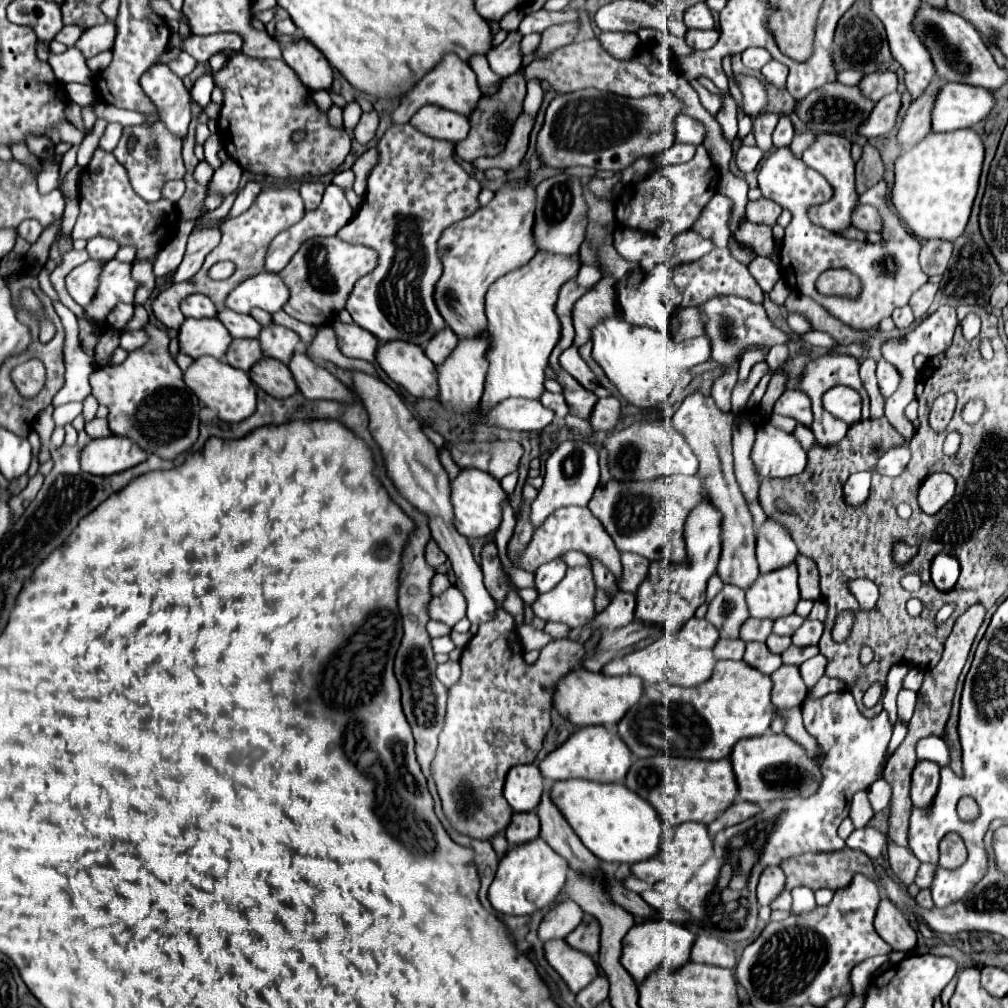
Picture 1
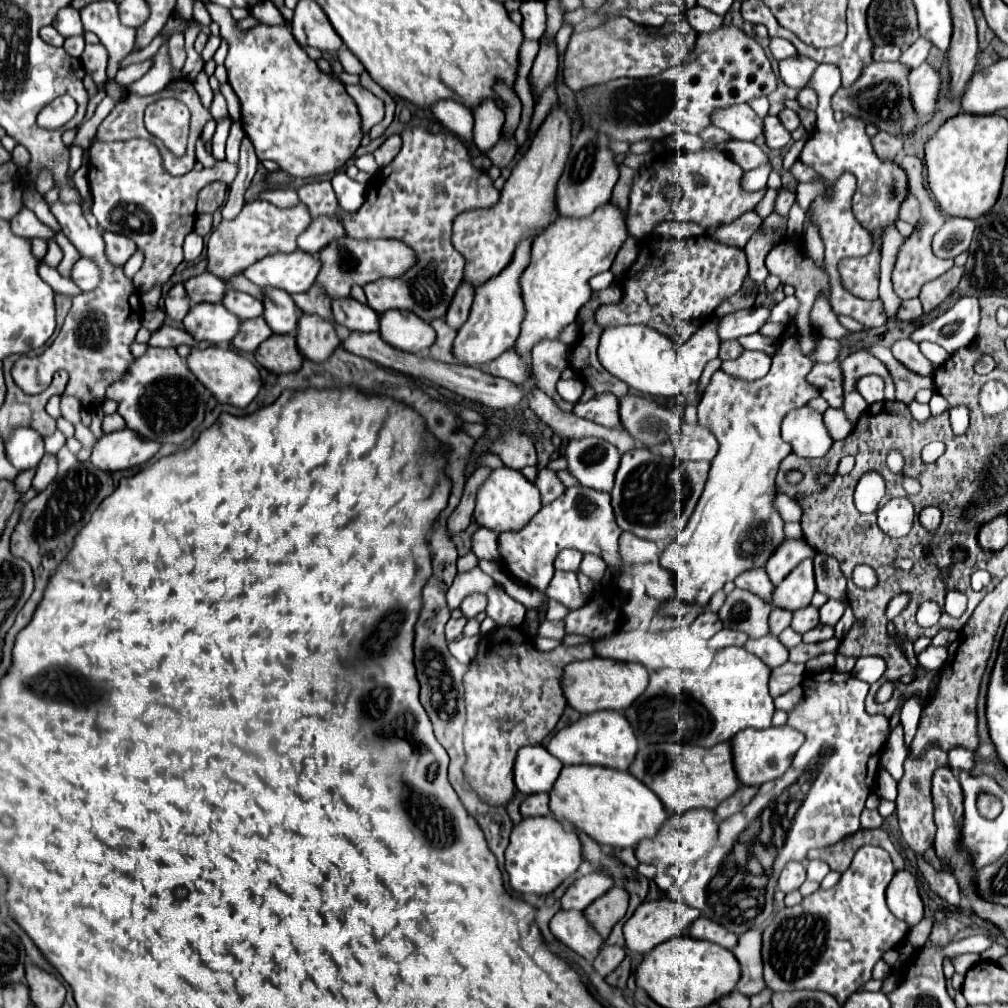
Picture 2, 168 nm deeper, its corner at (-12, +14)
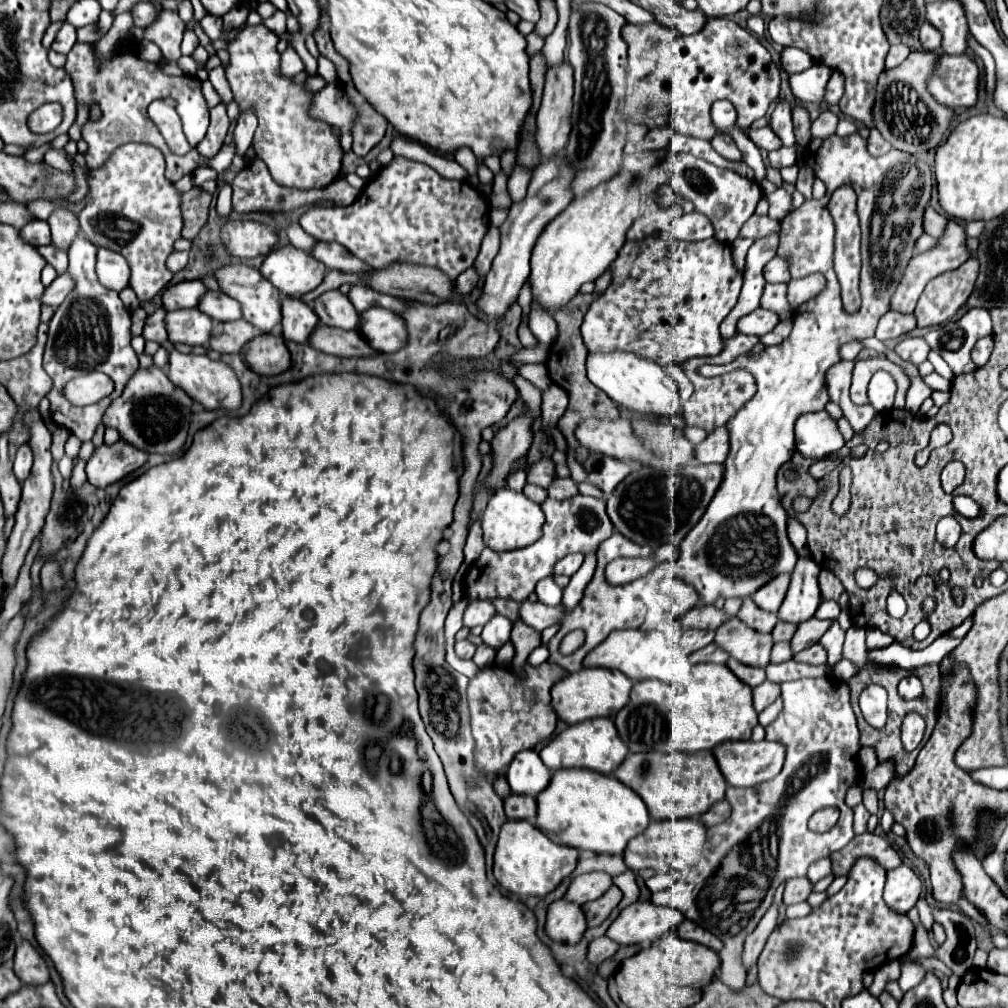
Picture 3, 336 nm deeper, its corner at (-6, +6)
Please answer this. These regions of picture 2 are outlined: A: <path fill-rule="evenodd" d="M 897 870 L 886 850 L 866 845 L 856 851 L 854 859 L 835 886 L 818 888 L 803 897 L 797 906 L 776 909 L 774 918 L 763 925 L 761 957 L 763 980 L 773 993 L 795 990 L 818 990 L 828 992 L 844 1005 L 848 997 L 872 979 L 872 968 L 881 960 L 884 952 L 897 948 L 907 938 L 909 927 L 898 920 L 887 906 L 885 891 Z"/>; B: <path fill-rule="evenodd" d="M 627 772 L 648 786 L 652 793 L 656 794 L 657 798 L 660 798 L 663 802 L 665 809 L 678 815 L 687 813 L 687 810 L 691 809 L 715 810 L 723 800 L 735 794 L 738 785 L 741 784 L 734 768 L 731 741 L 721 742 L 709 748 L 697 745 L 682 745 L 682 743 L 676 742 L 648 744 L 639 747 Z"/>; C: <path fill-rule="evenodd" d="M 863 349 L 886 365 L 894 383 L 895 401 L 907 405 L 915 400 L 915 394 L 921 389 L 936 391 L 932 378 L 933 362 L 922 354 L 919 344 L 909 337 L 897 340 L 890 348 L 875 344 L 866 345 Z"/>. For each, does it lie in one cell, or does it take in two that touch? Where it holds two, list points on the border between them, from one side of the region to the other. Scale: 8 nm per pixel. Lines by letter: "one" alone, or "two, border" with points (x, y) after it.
A: one
B: one
C: two, border (890, 348), (891, 353), (908, 369), (919, 375), (931, 377)

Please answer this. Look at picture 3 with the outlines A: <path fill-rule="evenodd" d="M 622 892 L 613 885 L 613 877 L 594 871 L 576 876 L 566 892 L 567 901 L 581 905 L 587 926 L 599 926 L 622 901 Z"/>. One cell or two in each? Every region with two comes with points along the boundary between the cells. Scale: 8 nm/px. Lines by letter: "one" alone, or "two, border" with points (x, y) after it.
A: two, border (613, 885), (600, 897), (592, 901), (586, 901), (581, 905)

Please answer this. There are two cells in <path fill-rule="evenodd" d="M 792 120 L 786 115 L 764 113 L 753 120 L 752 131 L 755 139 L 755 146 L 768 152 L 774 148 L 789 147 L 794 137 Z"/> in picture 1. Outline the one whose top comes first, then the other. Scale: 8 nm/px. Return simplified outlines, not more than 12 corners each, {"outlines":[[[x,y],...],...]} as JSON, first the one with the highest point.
{"outlines":[[[764,113],[753,120],[755,146],[772,150],[779,116]],[[779,117],[774,133],[774,148],[789,147],[794,137],[792,120]]]}

